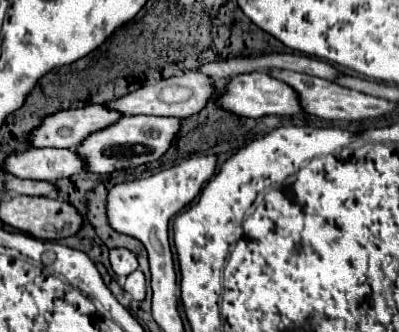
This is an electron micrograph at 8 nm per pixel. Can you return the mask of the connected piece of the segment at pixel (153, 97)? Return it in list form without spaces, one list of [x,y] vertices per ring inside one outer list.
[[[187,71],[179,77],[169,77],[169,79],[161,79],[155,83],[145,83],[139,89],[131,91],[125,97],[113,99],[109,103],[105,103],[107,109],[117,111],[121,115],[159,115],[159,117],[189,117],[197,111],[201,111],[213,97],[215,97],[215,89],[211,87],[211,79],[207,79],[207,75],[199,75],[195,71]]]

